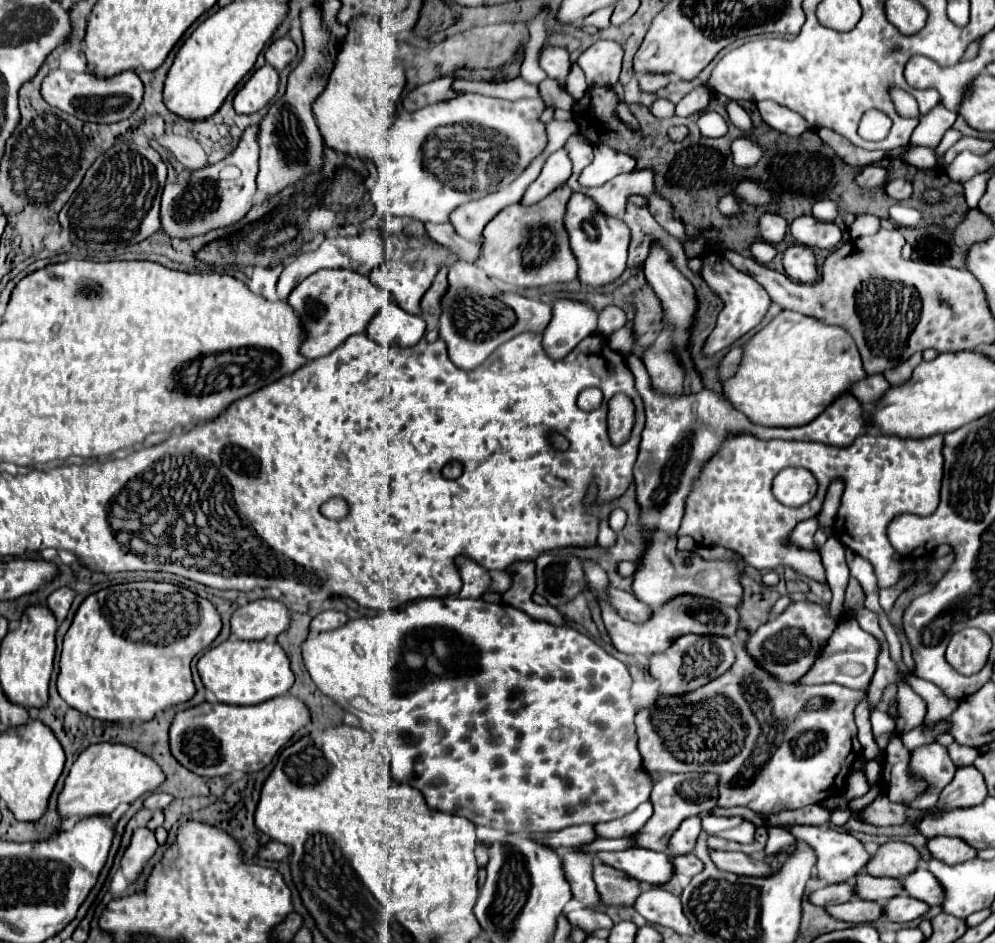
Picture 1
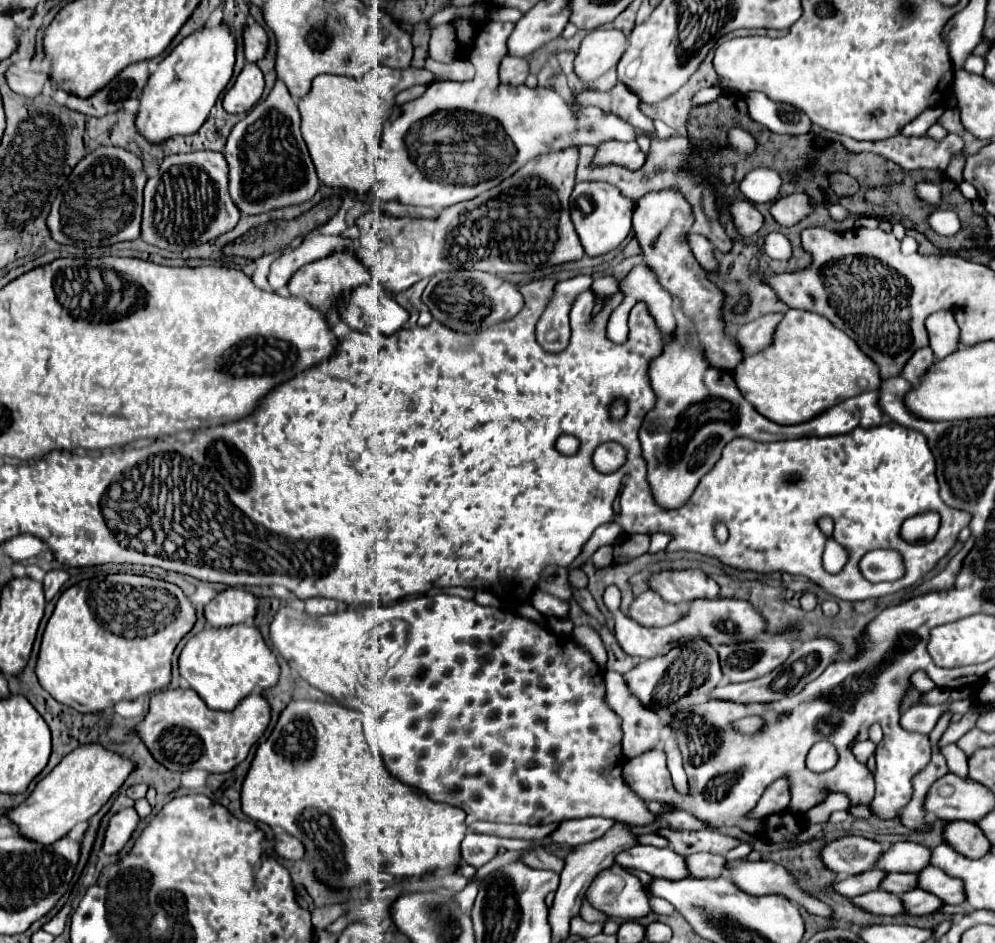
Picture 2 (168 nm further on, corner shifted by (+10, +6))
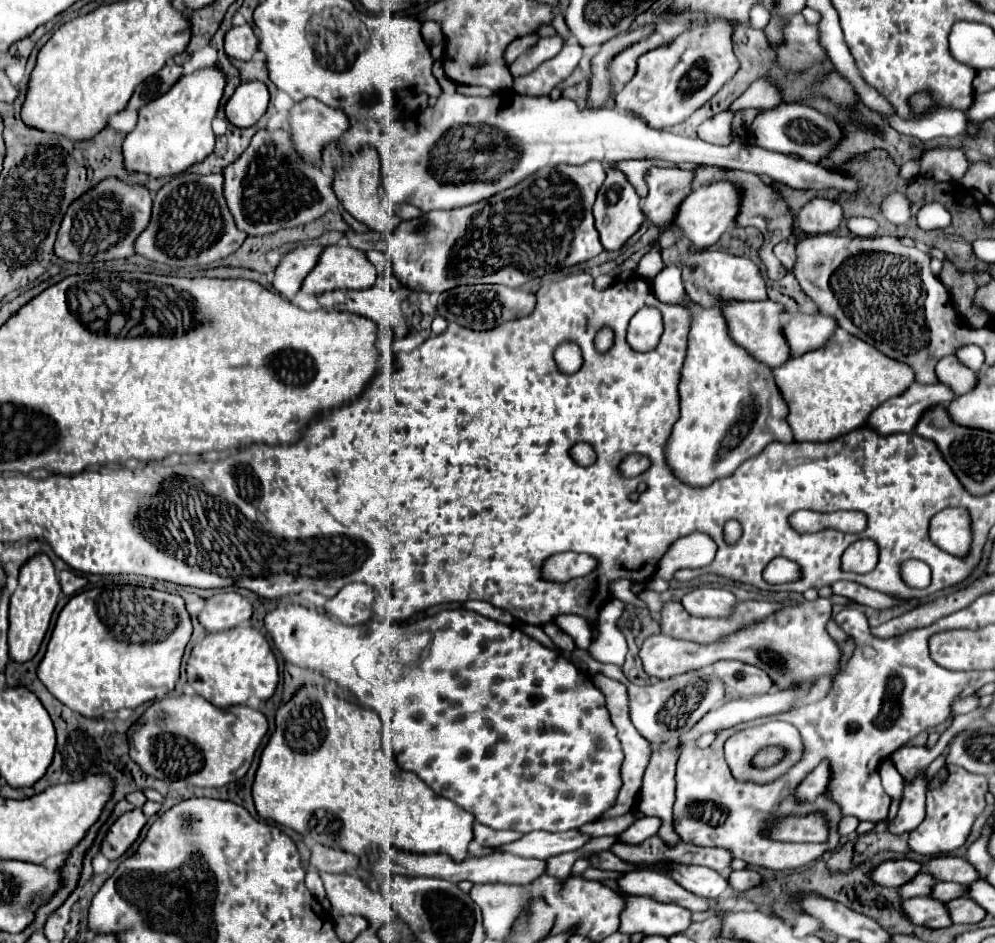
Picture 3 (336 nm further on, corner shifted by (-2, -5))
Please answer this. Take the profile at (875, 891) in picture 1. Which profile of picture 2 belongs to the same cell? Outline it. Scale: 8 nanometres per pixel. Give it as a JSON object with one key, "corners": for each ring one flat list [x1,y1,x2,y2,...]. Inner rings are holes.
{"corners":[[889,873,883,881,881,881,881,889,889,891,889,893,897,893,903,895,909,889,917,887,917,873]]}

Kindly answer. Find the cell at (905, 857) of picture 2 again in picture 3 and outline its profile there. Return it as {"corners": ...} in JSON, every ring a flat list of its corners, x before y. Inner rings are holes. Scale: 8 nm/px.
{"corners":[[935,856,923,864,923,870,931,874,935,880,949,880,957,884,971,884,977,880,973,866,967,860,957,856]]}

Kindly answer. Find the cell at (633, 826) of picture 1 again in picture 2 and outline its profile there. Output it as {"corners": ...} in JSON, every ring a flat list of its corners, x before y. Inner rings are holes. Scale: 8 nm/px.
{"corners":[[583,817,573,821,561,821,557,833,551,833,549,839,555,843,577,847,603,837,609,831,609,827,613,827,613,821,605,817]]}

